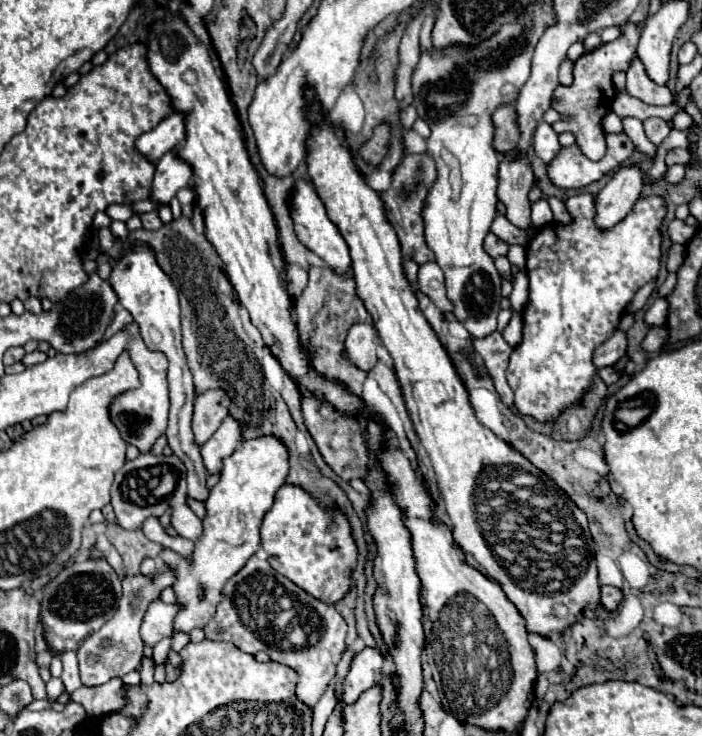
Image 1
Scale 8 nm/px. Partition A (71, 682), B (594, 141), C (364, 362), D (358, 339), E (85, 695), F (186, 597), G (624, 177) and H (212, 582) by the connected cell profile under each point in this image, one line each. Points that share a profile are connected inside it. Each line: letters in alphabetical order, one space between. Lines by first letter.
A
B
C D
E
F H
G

